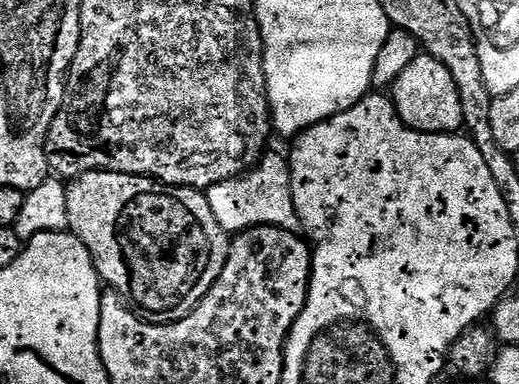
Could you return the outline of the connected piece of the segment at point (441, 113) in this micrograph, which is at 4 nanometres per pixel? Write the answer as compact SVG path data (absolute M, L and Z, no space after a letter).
M419 54L403 74L391 86L391 99L397 107L397 117L404 122L406 128L414 128L420 132L451 132L460 133L463 128L463 106L459 106L459 90L455 90L455 81L447 66L435 58Z

